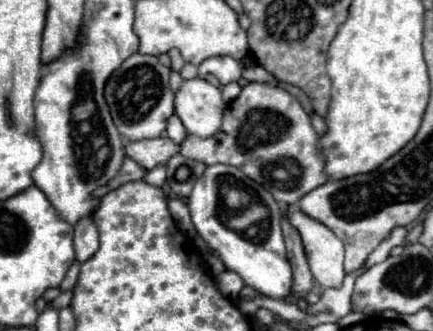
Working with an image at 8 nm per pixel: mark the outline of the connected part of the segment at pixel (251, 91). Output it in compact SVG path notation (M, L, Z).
M250 82L242 88L240 96L228 104L220 132L206 140L188 134L180 144L180 154L206 166L236 166L248 178L268 188L276 202L296 204L330 178L324 174L324 158L318 140L320 136L314 132L310 116L292 94L280 86Z

